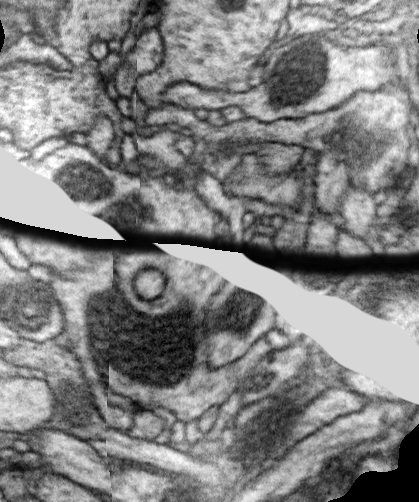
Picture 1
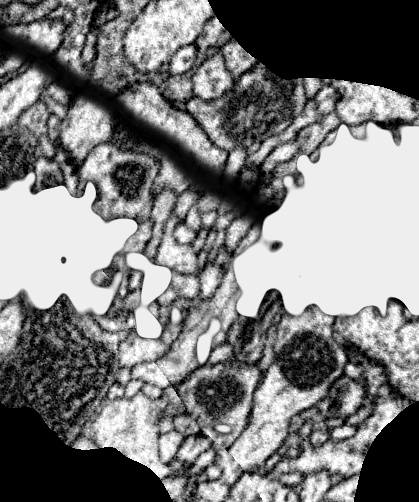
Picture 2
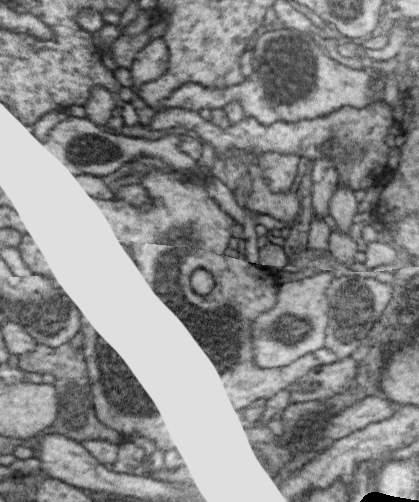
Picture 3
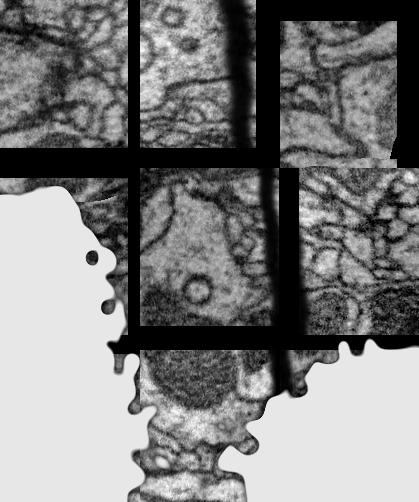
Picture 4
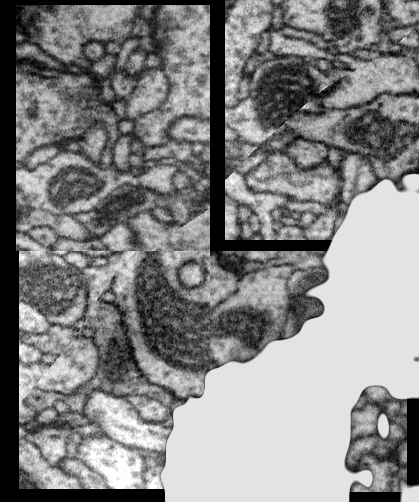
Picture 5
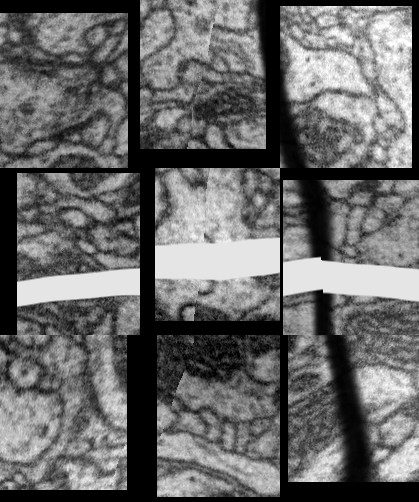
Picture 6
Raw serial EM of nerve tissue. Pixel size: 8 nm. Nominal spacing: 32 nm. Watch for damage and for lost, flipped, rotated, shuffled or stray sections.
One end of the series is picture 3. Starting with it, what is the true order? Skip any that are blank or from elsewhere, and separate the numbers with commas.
3, 1, 5, 6, 4, 2

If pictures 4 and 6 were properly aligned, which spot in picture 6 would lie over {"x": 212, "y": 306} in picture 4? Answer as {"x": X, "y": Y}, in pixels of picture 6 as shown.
{"x": 214, "y": 299}

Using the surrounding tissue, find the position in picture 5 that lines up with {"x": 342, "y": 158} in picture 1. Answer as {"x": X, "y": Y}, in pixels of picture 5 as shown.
{"x": 367, "y": 152}

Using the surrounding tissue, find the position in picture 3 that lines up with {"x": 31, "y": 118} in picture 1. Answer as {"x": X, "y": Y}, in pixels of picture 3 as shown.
{"x": 23, "y": 93}

